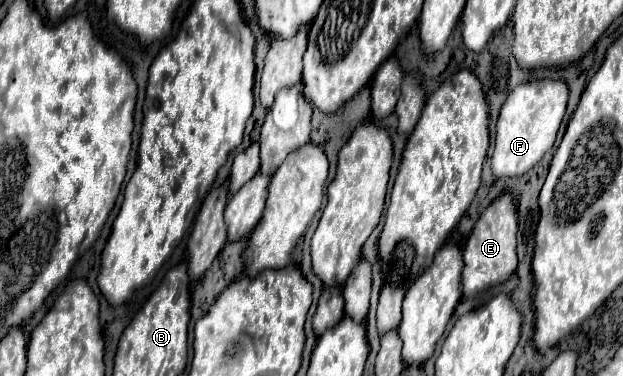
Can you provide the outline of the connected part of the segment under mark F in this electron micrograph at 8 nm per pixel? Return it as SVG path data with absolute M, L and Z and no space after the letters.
M532 80L516 86L502 104L496 146L492 154L492 170L496 178L516 178L526 174L552 148L568 102L568 86L564 80Z

